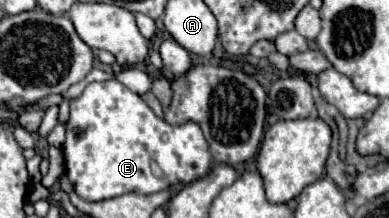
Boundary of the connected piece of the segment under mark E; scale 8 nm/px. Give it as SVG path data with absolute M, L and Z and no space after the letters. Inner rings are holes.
M116 78L92 82L82 96L70 100L70 120L66 122L62 154L66 178L74 186L74 192L88 202L126 192L154 194L170 184L188 184L202 178L212 164L208 144L194 122L184 126L164 122L136 92ZM76 130L82 134L78 136Z

